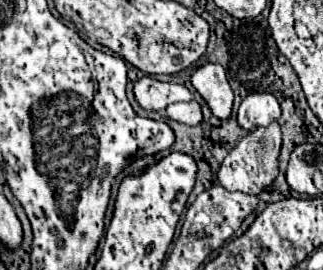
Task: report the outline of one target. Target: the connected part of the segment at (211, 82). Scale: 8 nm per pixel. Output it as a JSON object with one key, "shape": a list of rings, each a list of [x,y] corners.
{"shape":[[[207,62],[199,66],[191,74],[191,84],[203,96],[203,100],[217,118],[229,118],[233,108],[233,90],[225,78],[225,70],[221,64]]]}

